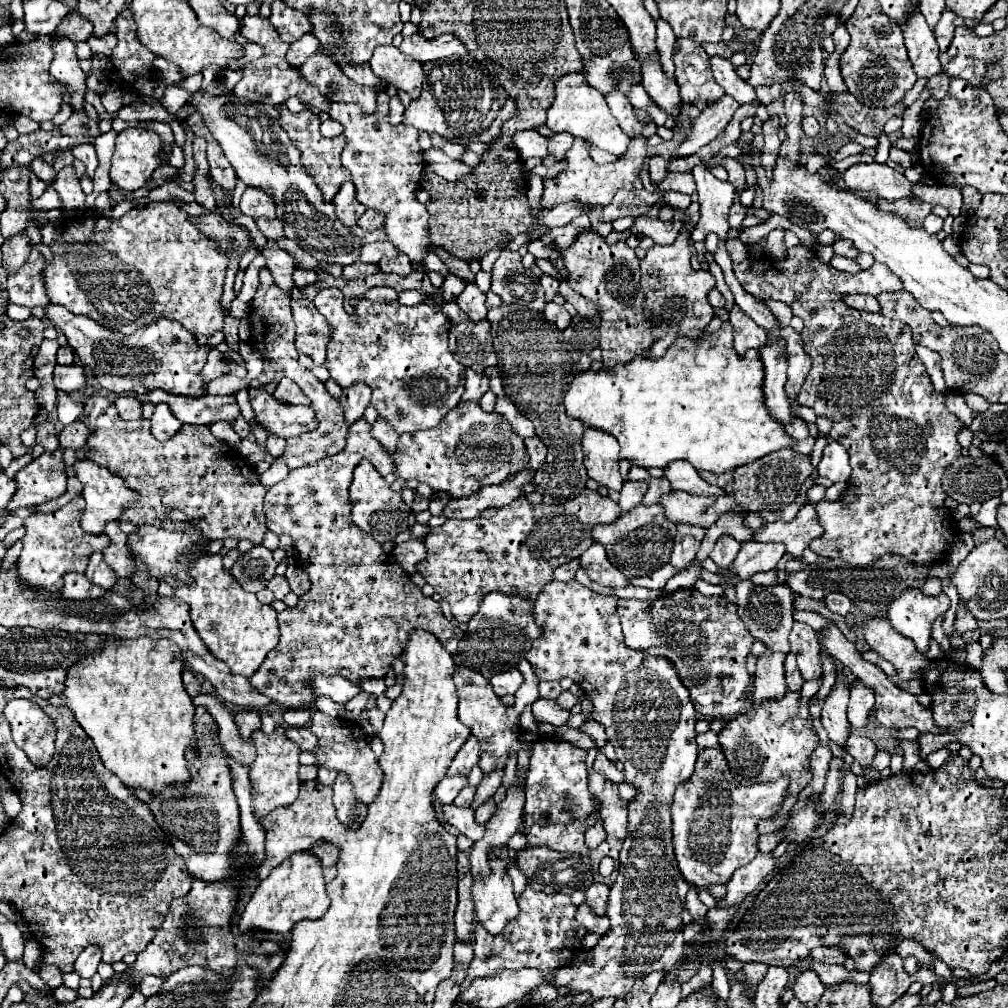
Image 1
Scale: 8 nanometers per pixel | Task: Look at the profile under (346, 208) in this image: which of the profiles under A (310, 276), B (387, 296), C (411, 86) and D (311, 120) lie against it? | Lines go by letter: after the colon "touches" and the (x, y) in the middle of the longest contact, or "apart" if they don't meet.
A: apart
B: apart
C: apart
D: touches (340, 188)

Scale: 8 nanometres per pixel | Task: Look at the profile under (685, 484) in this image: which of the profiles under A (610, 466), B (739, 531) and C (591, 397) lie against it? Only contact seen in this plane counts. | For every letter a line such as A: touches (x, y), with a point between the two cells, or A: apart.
A: apart
B: apart
C: touches (683, 460)

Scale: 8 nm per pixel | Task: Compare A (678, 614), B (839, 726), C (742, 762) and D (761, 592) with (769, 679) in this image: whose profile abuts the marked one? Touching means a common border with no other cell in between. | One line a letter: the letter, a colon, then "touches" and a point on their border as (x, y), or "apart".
A: touches (753, 689)
B: apart
C: touches (768, 699)
D: touches (775, 650)

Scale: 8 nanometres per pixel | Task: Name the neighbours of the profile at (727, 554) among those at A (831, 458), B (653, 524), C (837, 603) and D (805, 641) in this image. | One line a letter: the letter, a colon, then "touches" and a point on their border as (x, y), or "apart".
A: apart
B: apart
C: apart
D: apart

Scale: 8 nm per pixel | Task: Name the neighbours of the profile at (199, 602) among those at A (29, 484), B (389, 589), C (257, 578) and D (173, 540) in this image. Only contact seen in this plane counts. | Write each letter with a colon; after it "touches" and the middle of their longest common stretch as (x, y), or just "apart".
A: apart
B: touches (271, 649)
C: touches (240, 583)
D: touches (188, 572)

